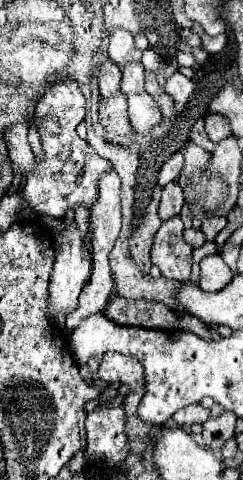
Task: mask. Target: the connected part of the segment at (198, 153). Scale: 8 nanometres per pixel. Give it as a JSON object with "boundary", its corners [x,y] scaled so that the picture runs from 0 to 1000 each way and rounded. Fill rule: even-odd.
{"boundary":[[[774,296],[774,300],[757,304],[757,313],[749,313],[749,321],[757,321],[757,350],[749,350],[741,367],[733,367],[733,383],[741,383],[741,388],[765,388],[774,371],[782,371],[807,354],[840,354],[840,350],[848,350],[848,342],[856,342],[856,333],[864,333],[864,317],[848,317],[840,308],[807,304],[798,296]]]}

